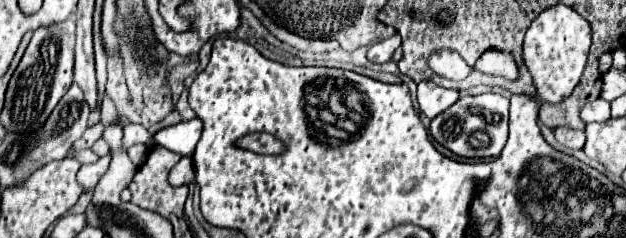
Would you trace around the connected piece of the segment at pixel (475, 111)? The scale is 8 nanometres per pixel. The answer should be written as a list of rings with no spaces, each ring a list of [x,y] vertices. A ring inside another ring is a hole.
[[[500,94],[462,96],[430,122],[428,132],[438,144],[460,158],[496,158],[508,140],[508,98]]]

